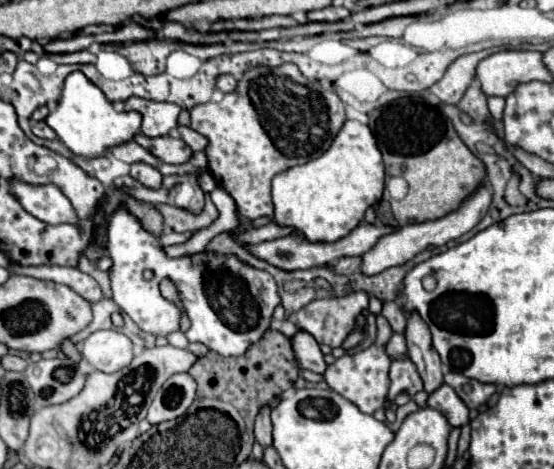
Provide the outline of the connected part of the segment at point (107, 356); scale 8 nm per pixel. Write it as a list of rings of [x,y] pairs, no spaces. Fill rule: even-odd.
[[[107,329],[95,331],[83,341],[83,357],[103,373],[115,373],[133,359],[133,343],[127,335]]]

